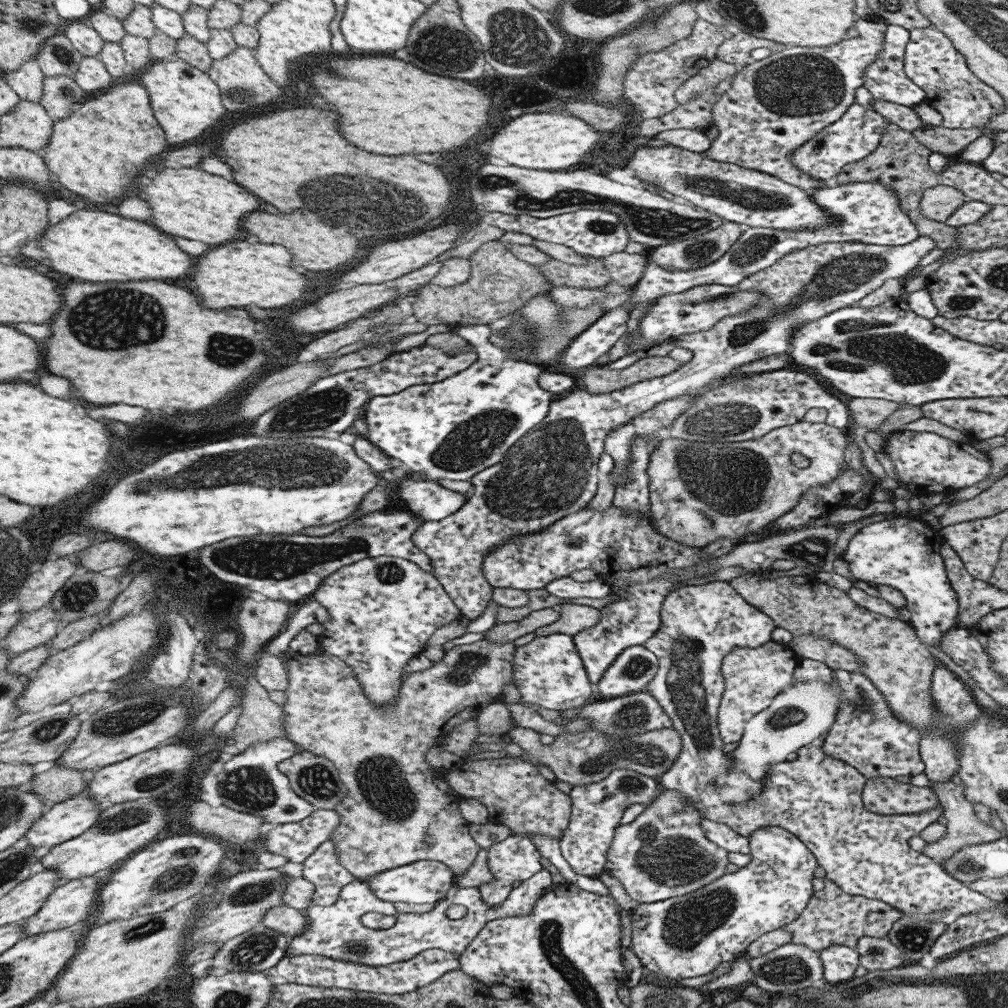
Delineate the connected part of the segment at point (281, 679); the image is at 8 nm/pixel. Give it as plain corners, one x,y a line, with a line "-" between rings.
263,652
256,662
253,673
256,680
267,690
284,690
288,686
286,655
268,655

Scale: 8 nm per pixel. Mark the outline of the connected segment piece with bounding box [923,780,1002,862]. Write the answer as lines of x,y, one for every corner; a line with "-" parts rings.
952,781
947,782
931,782
930,788
934,788
934,791
938,795
939,802
943,806
943,816
948,821
946,824
946,838
940,838
938,842
930,842
926,844
923,854
929,856
938,862
942,862
947,858
951,858
956,852
960,852
964,846
972,846
972,844
990,844
990,842
996,842
1002,836
1002,834
993,828
991,825
987,826
984,822
981,822
976,817
976,812
973,804
967,801
963,788
960,785
956,785

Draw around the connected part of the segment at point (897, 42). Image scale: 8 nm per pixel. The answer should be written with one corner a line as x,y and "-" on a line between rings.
887,25
884,35
885,41
882,52
867,66
864,73
864,86
871,92
874,99
882,99
886,102
913,107
924,102
926,92
906,76
905,73
905,50
909,41
909,31
896,25

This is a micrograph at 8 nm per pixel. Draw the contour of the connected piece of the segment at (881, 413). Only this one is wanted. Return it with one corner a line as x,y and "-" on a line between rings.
853,398
848,402
851,426
876,430
900,408
900,404
878,398

